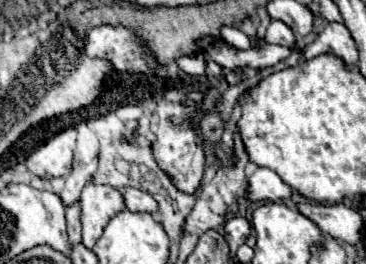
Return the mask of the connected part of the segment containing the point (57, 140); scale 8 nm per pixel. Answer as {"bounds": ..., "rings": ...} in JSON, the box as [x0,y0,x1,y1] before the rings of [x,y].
{"bounds":[26,129,76,179],"rings":[[[66,129],[64,133],[52,137],[46,145],[36,149],[26,159],[26,167],[42,179],[62,177],[62,175],[70,173],[70,169],[72,169],[74,145],[76,145],[76,131]]]}

